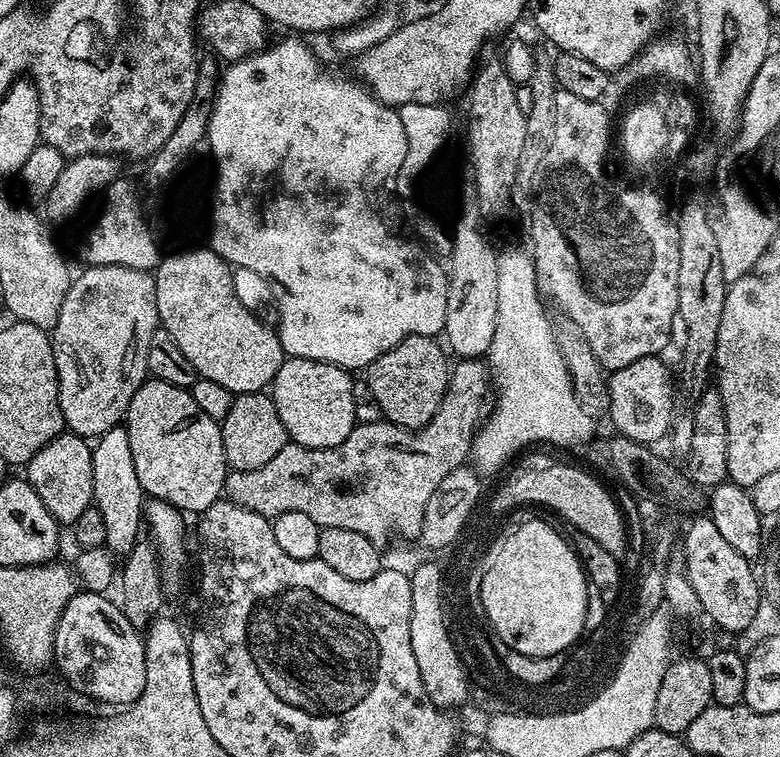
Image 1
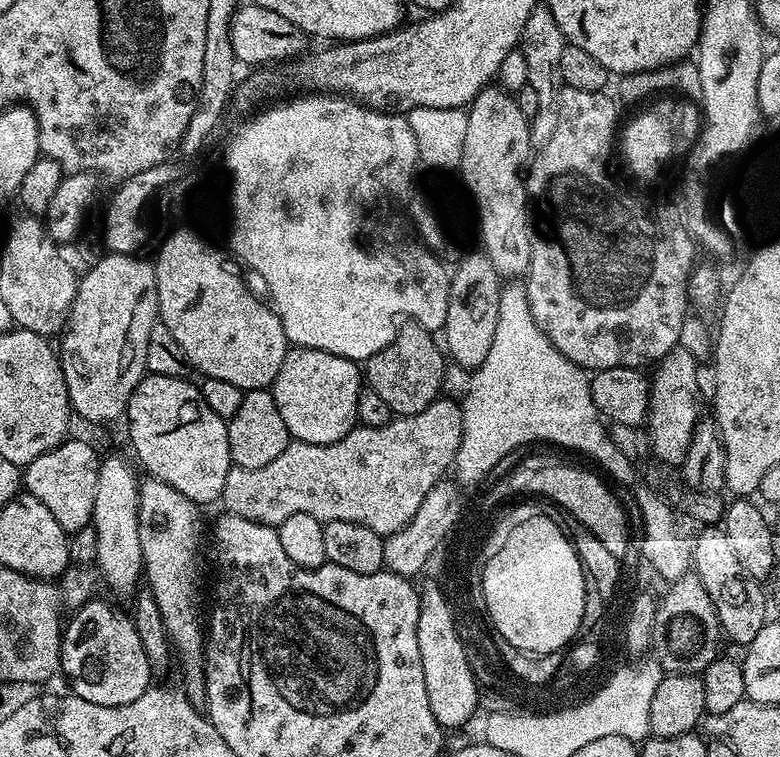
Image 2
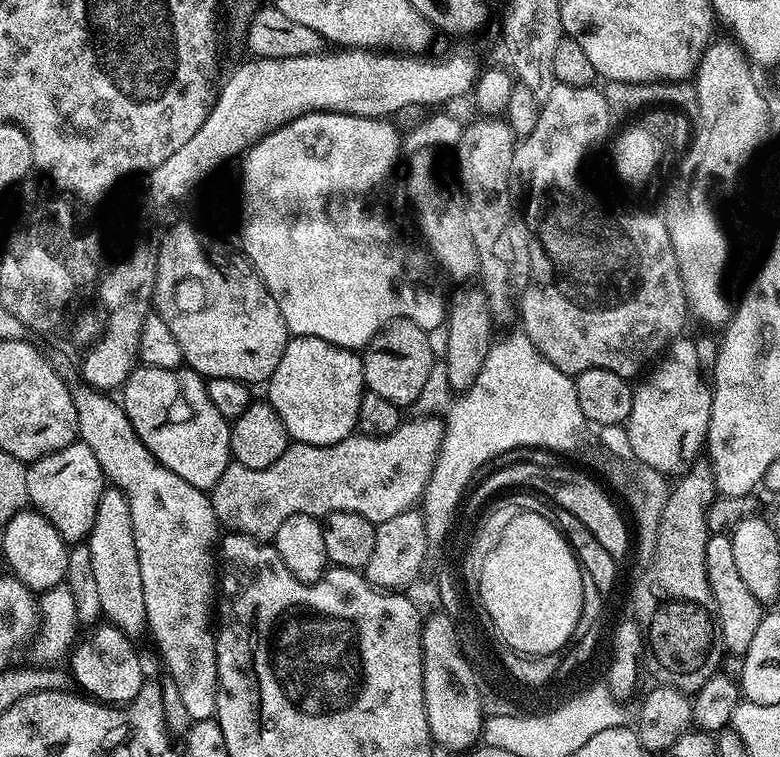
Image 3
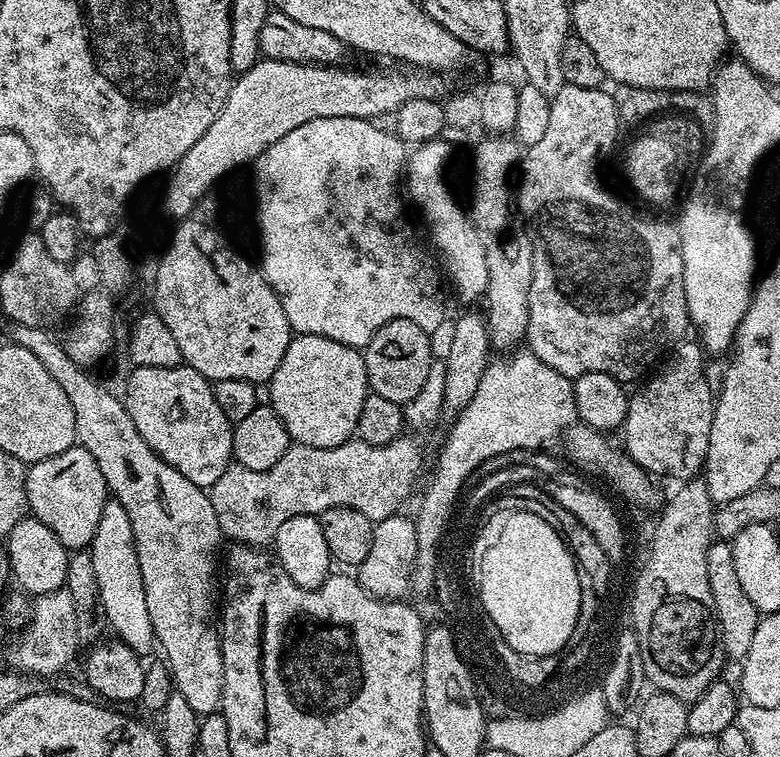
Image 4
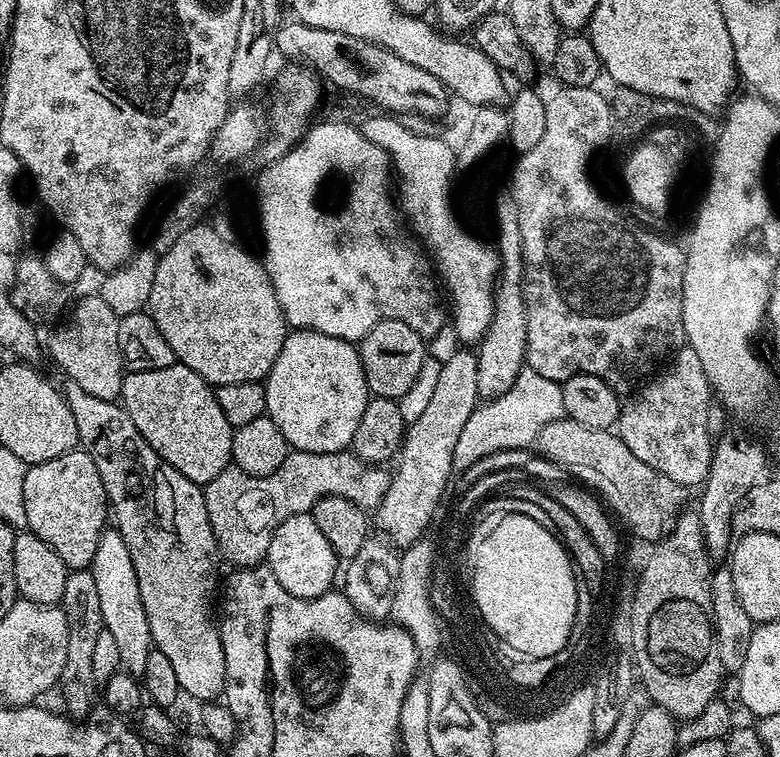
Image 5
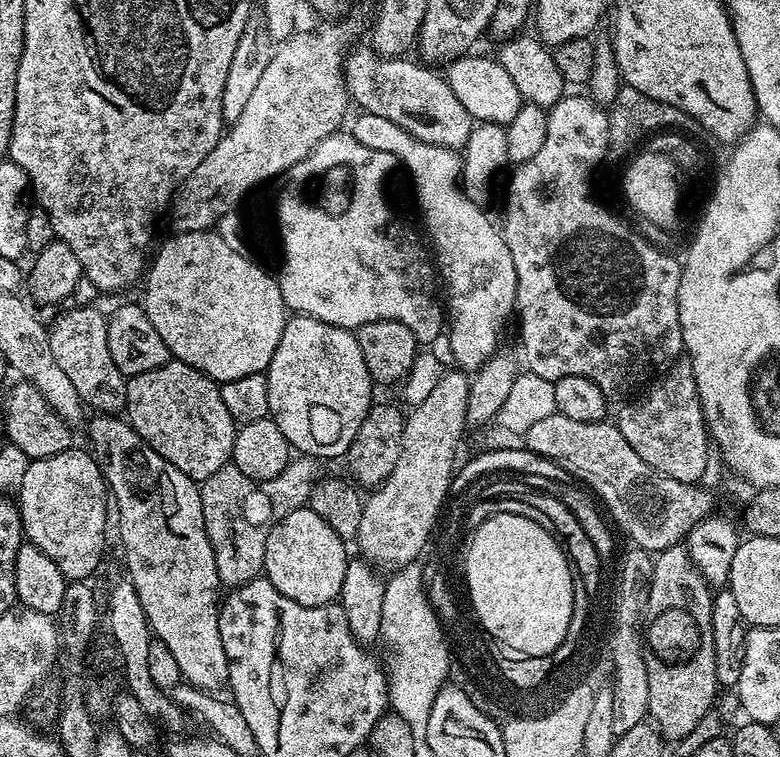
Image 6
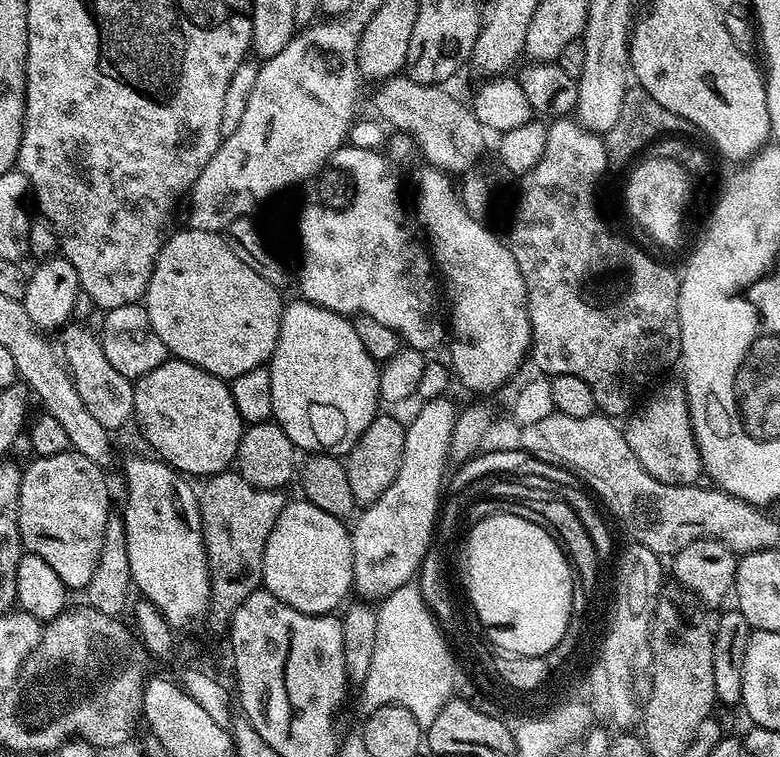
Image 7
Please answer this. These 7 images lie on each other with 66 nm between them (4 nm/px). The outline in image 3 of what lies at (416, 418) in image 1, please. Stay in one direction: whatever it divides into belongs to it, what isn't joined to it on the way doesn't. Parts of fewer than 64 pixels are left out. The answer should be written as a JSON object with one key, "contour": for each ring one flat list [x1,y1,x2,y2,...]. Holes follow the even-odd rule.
{"contour":[[394,320,386,325,383,332,376,336,362,352,365,389,374,394,382,394,382,398,390,398,390,402,401,406,415,405,422,394,422,388,426,386,426,380,430,378,430,370,434,363,432,344,428,341,428,336,429,333,419,328,412,320]]}

